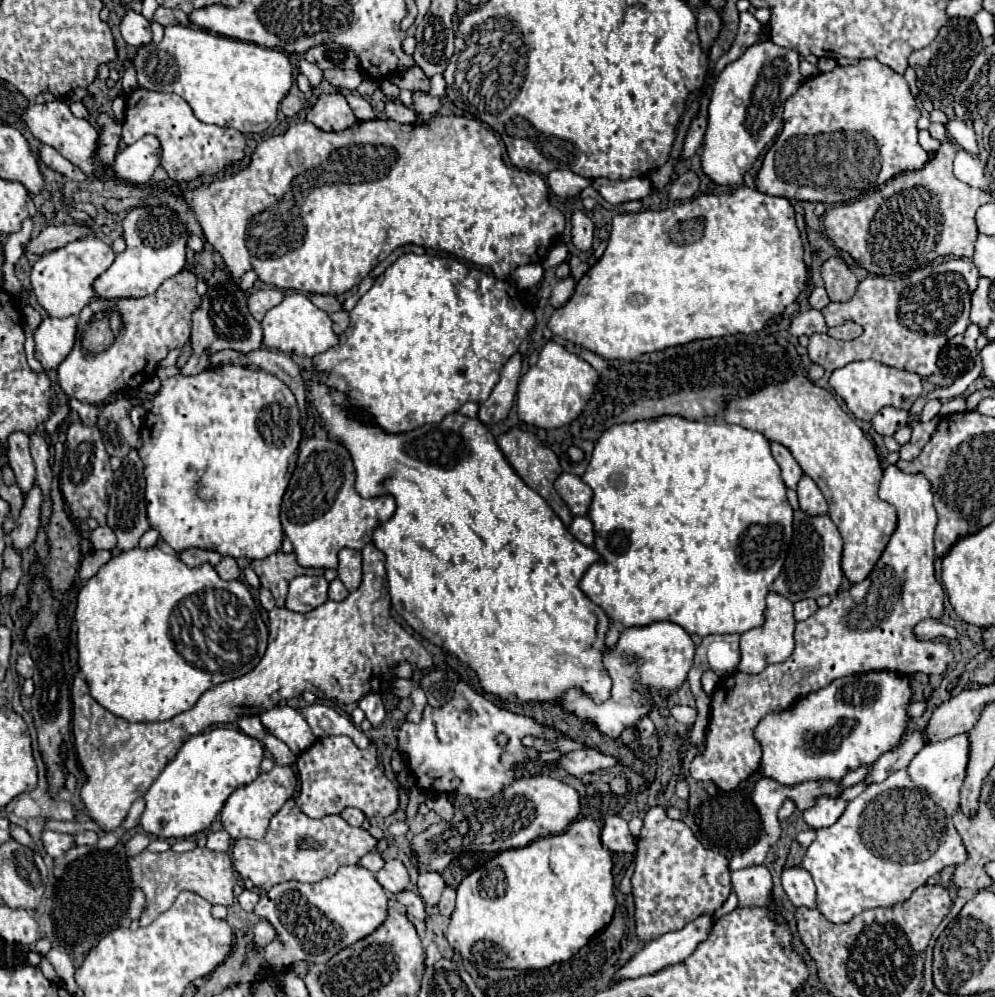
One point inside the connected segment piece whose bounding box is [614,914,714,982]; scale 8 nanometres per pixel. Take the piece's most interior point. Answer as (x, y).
(673, 947)

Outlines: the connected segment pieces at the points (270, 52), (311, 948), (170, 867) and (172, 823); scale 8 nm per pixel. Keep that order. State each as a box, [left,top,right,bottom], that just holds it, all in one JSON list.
[[132,26,294,134],[254,866,388,966],[128,848,236,926],[140,728,262,838]]

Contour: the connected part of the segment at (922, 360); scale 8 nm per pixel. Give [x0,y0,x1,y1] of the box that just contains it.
[808,258,978,376]

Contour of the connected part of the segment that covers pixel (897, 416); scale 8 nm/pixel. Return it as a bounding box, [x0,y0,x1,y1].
[872,406,908,436]

